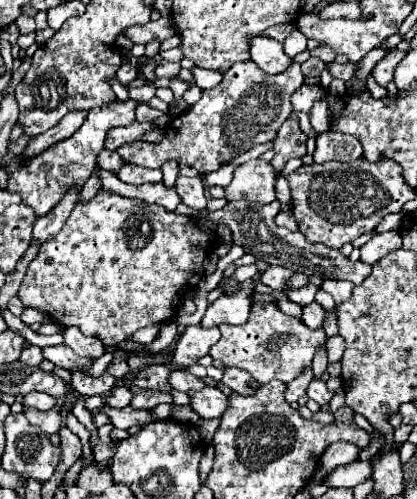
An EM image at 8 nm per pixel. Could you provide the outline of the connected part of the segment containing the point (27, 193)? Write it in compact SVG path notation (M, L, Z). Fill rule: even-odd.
M117 99L111 105L91 109L85 117L85 123L79 127L79 131L73 137L63 139L53 147L49 147L47 151L43 151L41 155L29 159L21 171L15 171L9 177L7 189L19 193L21 199L37 213L37 217L43 217L57 205L57 201L61 201L61 197L65 197L65 193L69 193L69 189L81 187L91 177L91 173L97 167L97 157L103 151L107 131L113 127L131 125L135 121L135 107L137 101L133 99L129 101Z

